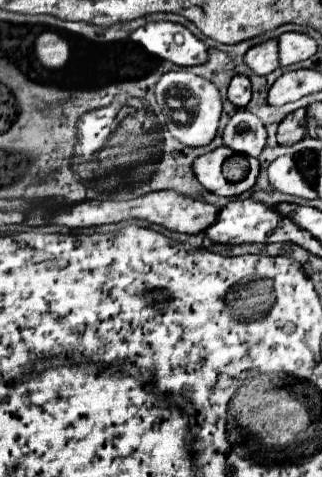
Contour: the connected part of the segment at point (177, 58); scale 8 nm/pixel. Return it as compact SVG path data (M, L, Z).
M147 23L133 31L131 39L143 45L149 53L179 67L203 65L207 61L207 45L179 23Z

